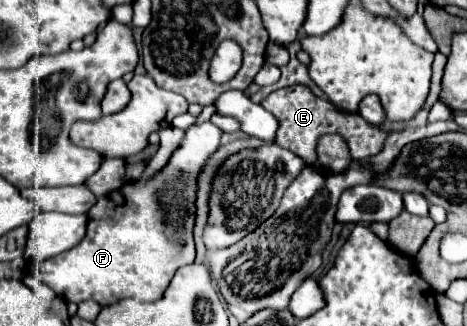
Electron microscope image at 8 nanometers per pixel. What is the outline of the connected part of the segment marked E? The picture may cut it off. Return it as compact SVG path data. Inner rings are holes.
M302 84L280 88L280 90L272 92L260 104L270 114L274 114L276 120L280 122L280 128L276 132L274 142L280 148L286 148L286 150L298 154L306 164L314 164L316 162L316 142L324 134L340 134L348 142L351 156L354 156L356 162L366 160L374 152L378 152L378 148L382 148L382 140L388 136L386 132L382 132L382 130L374 128L372 124L368 124L360 114L346 114L346 112L334 108L330 102L314 96L310 92L310 88L302 86Z

